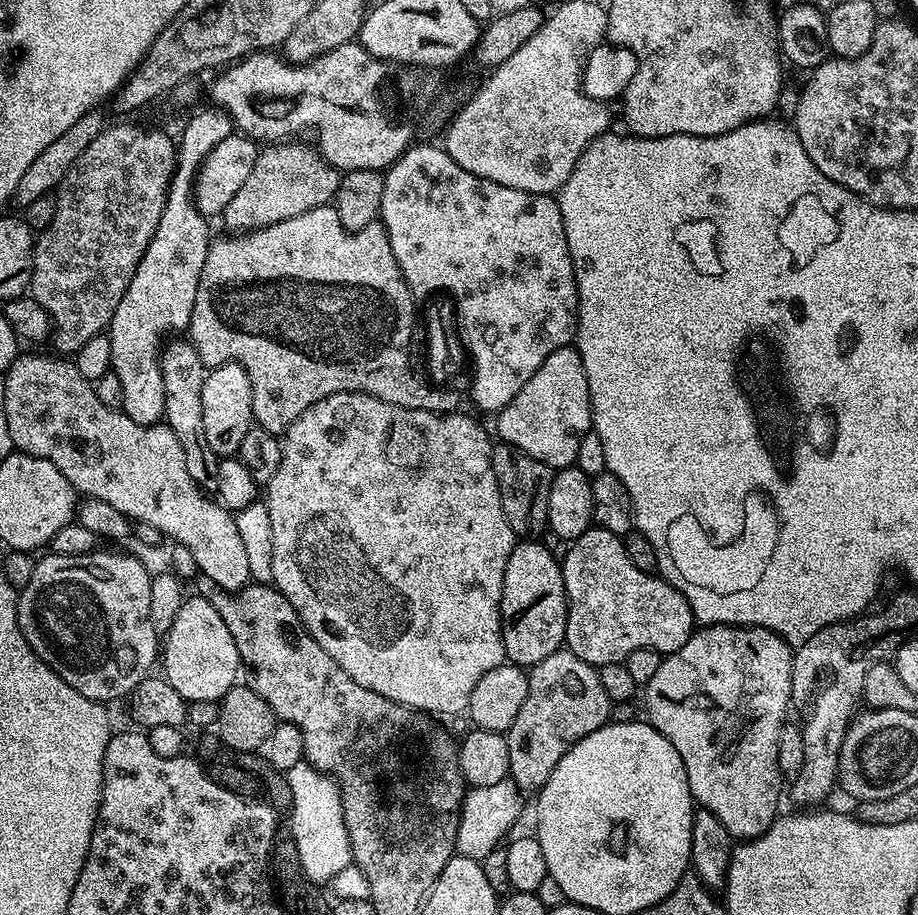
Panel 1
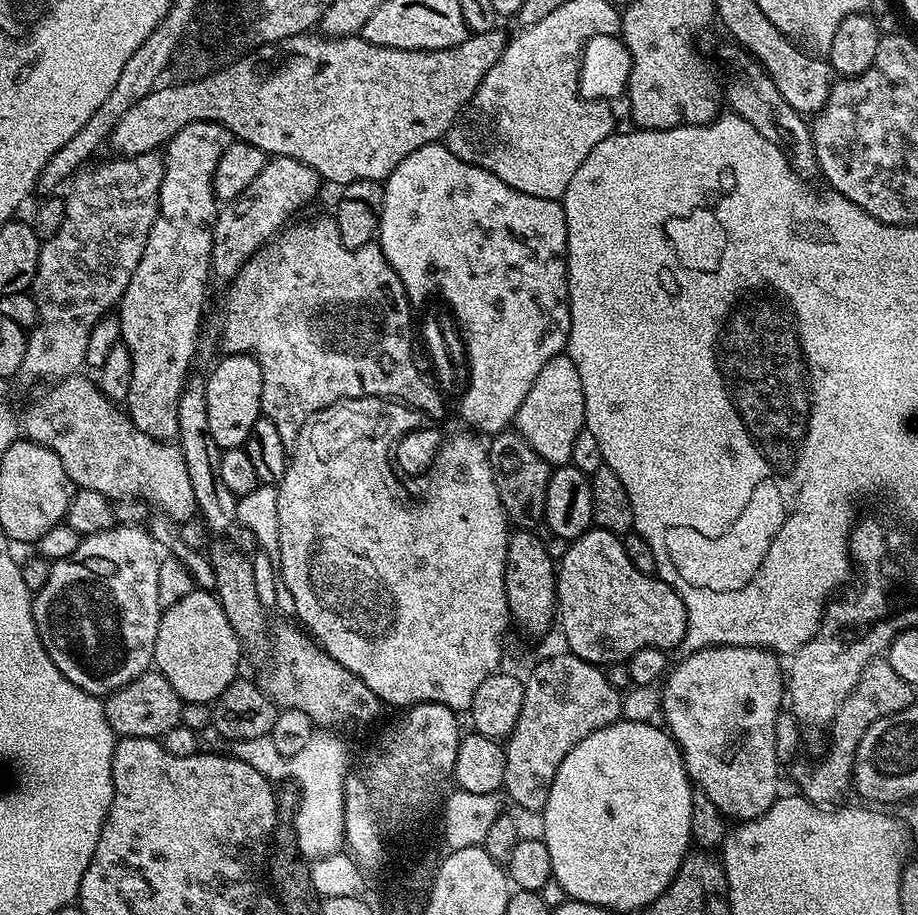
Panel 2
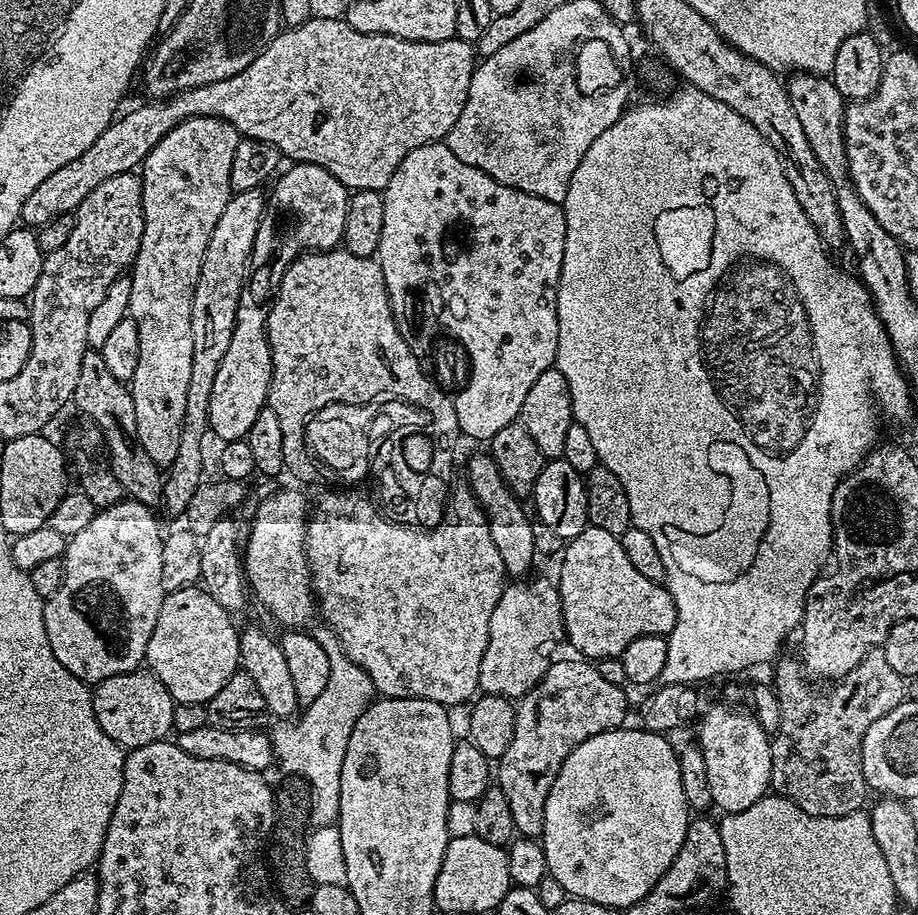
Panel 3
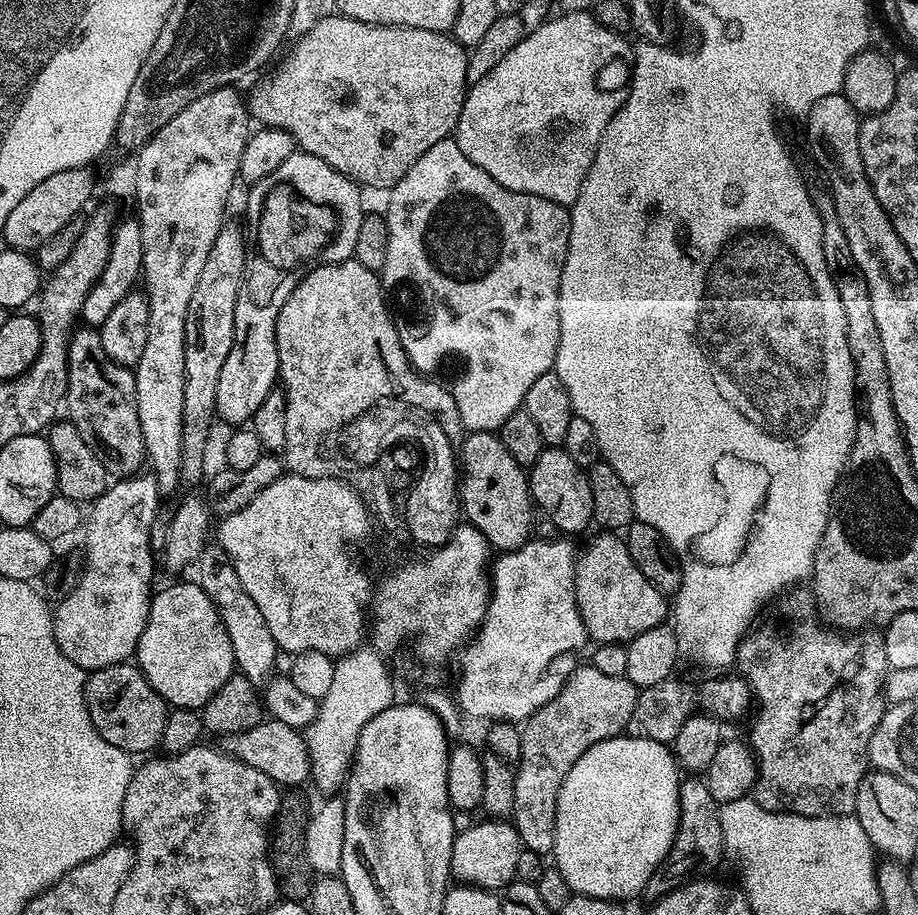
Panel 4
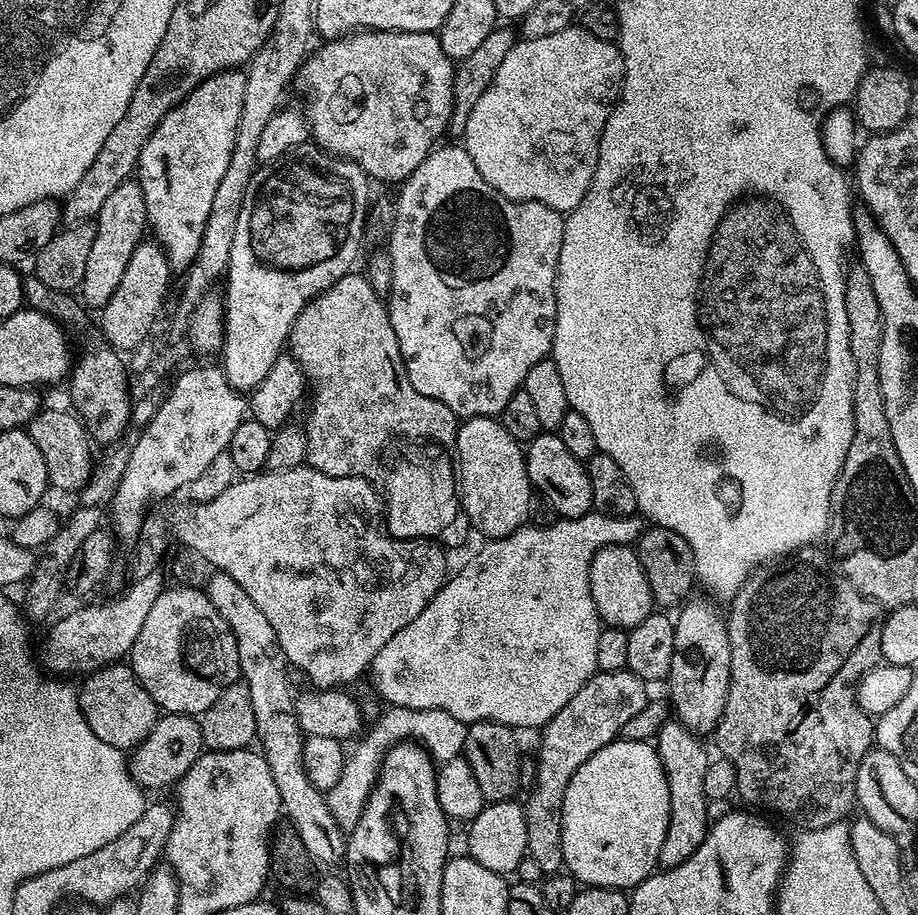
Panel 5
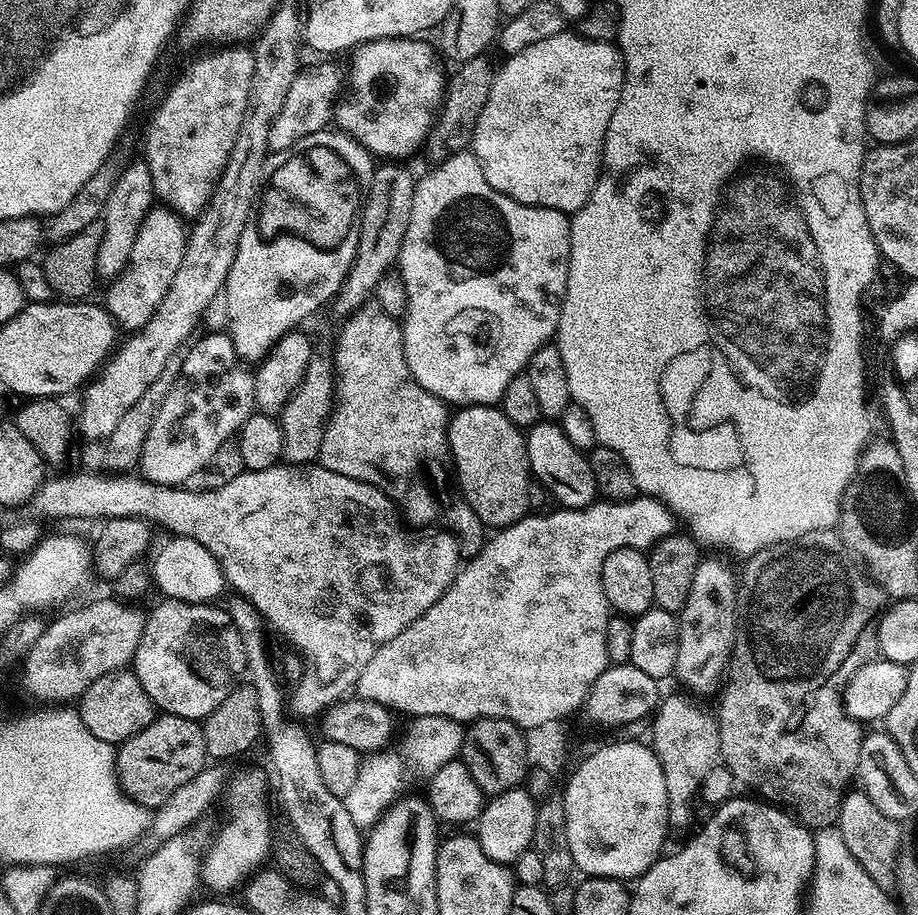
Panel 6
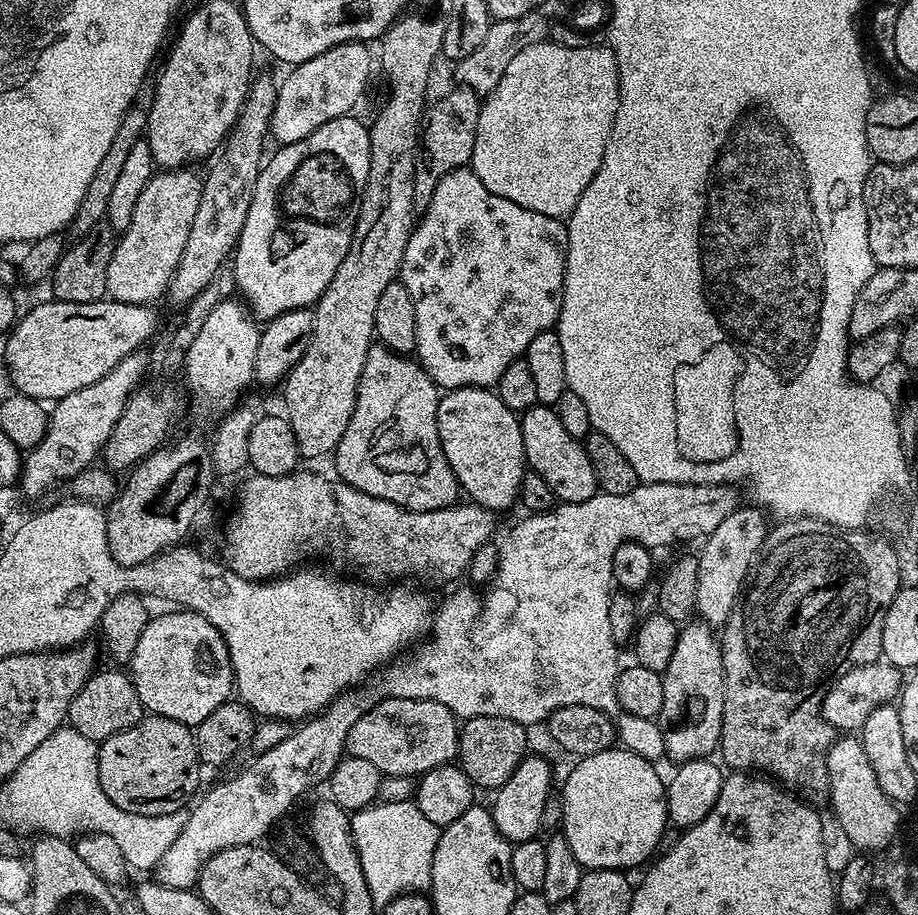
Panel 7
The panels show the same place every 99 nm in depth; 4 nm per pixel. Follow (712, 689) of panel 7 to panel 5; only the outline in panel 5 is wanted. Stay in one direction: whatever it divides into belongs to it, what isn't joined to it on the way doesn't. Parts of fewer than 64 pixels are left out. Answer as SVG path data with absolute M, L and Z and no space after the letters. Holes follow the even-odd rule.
M672 718L664 724L654 737L654 747L666 773L666 782L670 790L670 822L666 830L666 842L662 842L660 851L661 869L673 868L698 850L706 838L710 827L708 815L709 798L706 794L706 770L710 763L710 755L697 733L689 730L685 724Z

